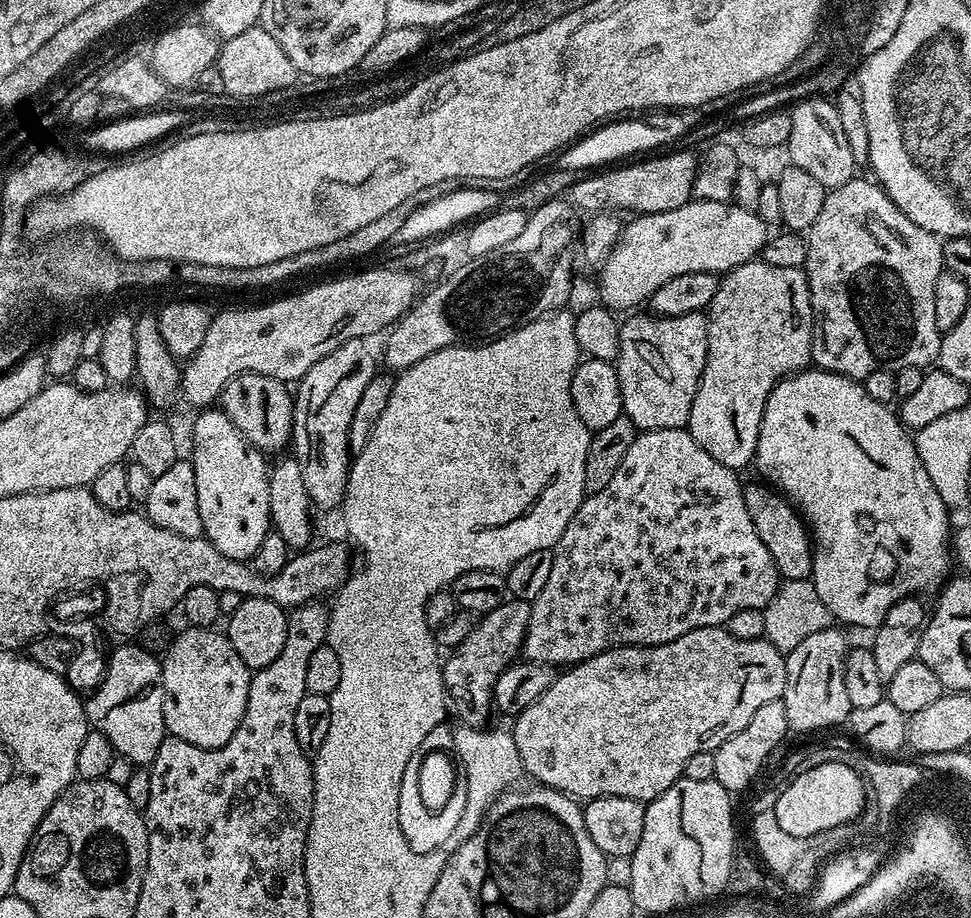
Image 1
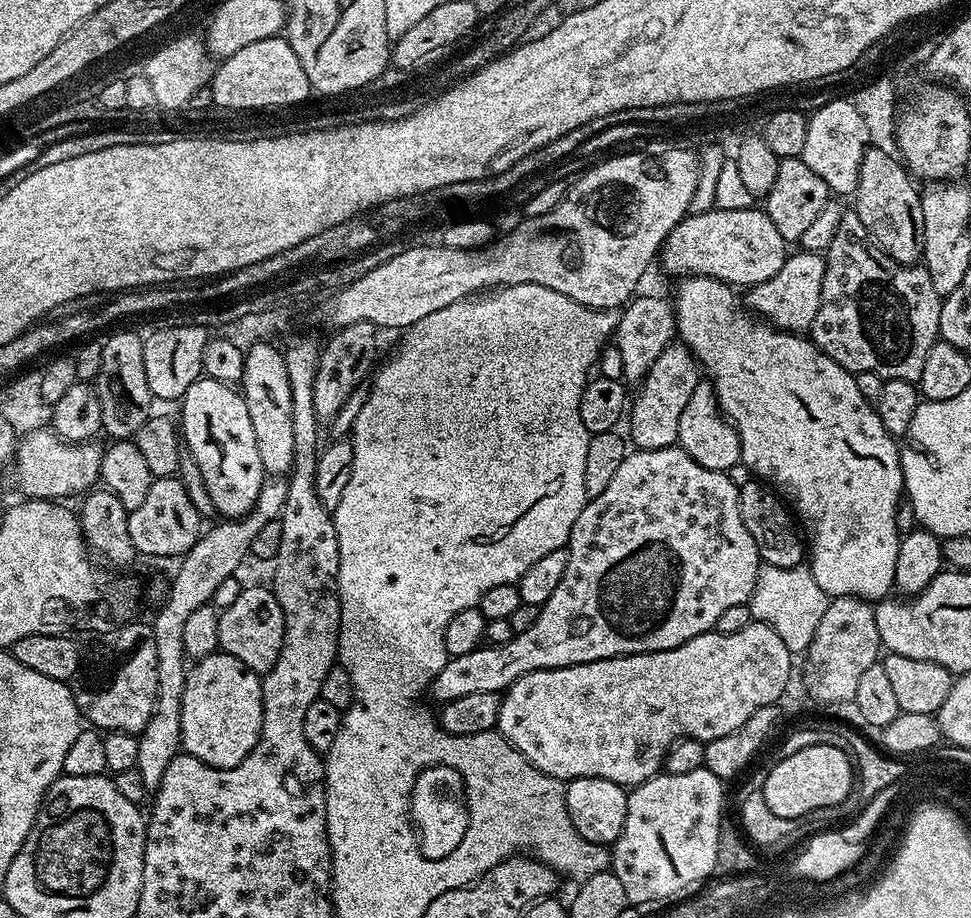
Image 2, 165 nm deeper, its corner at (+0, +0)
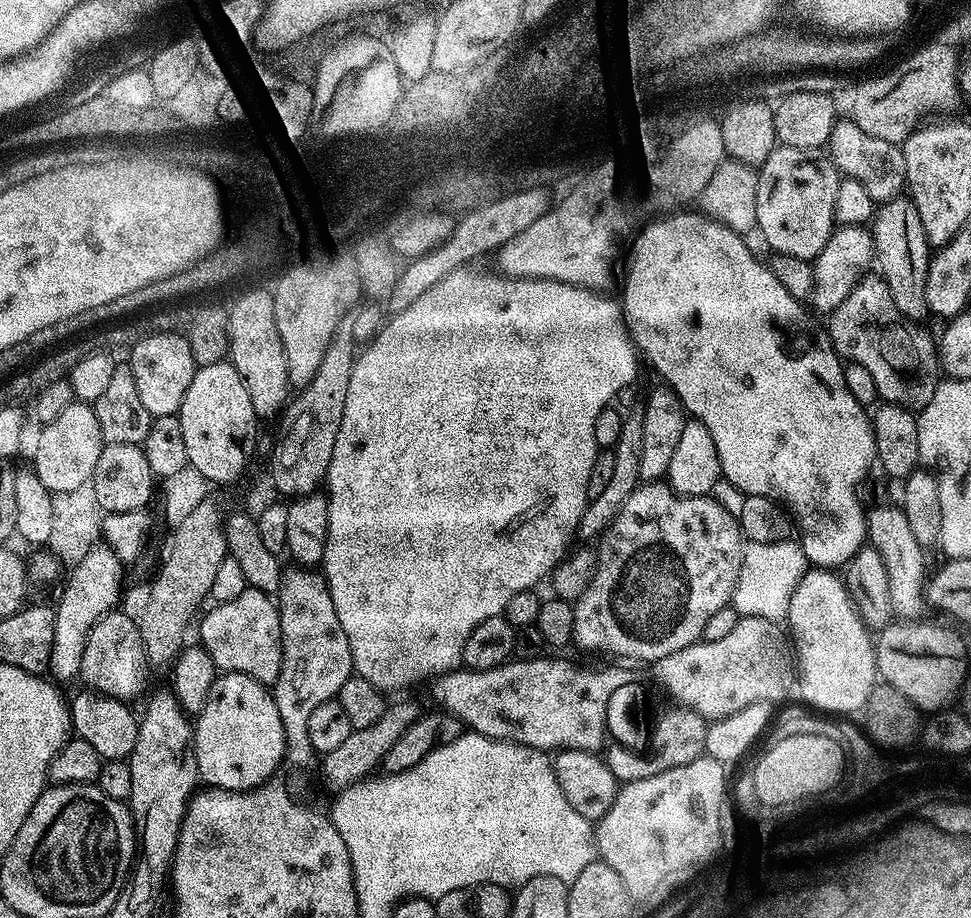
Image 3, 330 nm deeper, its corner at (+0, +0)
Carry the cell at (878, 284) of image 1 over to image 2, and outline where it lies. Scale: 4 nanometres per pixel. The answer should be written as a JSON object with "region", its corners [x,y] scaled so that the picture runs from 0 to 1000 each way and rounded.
{"region":[[[870,230],[867,242],[863,246],[863,255],[859,255],[859,264],[855,264],[851,276],[851,291],[849,302],[847,303],[847,320],[844,321],[844,332],[842,333],[842,342],[838,342],[838,351],[834,358],[834,369],[836,374],[841,375],[855,390],[859,390],[859,394],[863,394],[863,399],[867,399],[875,406],[883,405],[899,405],[910,411],[911,414],[938,414],[946,415],[950,407],[950,399],[954,399],[954,390],[958,386],[958,377],[962,377],[968,364],[968,333],[970,324],[966,320],[966,316],[962,316],[962,312],[958,307],[958,298],[946,286],[942,288],[926,288],[923,283],[919,283],[906,273],[905,269],[896,267],[896,258],[892,246],[888,246],[888,242],[882,235],[881,230]]]}

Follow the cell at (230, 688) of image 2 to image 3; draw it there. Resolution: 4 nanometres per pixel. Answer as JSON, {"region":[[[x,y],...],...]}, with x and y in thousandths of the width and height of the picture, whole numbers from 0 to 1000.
{"region":[[[232,732],[223,735],[222,742],[216,747],[216,752],[210,761],[210,768],[206,776],[200,780],[200,814],[202,816],[202,839],[205,849],[211,855],[219,858],[232,858],[234,863],[256,863],[261,858],[272,853],[277,846],[284,841],[288,834],[288,830],[292,824],[292,796],[290,795],[290,784],[286,782],[286,769],[282,765],[279,753],[273,746],[267,745],[262,739],[257,739],[253,734],[245,734],[244,732]]]}

